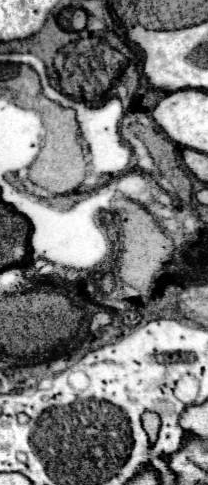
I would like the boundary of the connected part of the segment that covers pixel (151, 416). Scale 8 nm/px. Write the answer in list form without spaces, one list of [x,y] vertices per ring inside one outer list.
[[[147,412],[145,416],[146,416],[147,422],[143,423],[143,428],[146,431],[146,433],[150,435],[148,436],[149,441],[150,441],[150,444],[153,445],[157,439],[157,434],[160,427],[160,419],[157,416],[157,414],[152,412]]]

